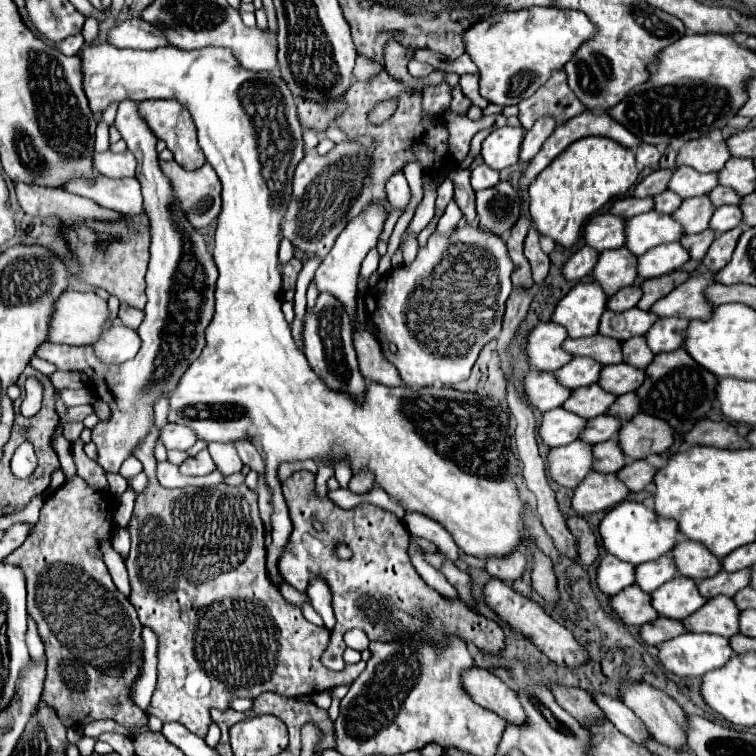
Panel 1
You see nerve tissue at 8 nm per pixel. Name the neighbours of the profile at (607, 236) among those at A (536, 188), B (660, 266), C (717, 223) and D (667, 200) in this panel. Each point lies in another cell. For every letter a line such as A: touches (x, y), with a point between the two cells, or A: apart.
A: touches (587, 222)
B: apart
C: apart
D: apart

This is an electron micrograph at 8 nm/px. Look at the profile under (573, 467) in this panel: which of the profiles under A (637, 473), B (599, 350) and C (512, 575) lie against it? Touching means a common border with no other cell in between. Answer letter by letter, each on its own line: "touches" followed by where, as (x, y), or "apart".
A: apart
B: apart
C: apart

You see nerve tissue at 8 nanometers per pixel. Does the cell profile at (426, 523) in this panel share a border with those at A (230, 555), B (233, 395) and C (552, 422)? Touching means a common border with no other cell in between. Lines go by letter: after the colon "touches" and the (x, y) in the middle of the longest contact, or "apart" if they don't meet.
A: apart
B: touches (439, 523)
C: apart

